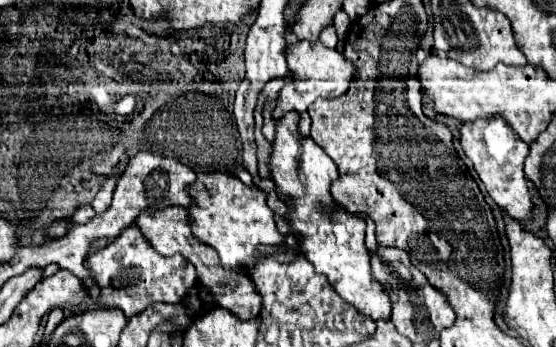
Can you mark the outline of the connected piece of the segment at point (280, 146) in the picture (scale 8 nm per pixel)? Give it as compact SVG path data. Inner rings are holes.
M292 72L284 78L270 80L264 86L264 92L260 94L260 104L256 108L256 146L258 146L258 164L268 172L268 178L276 186L276 194L280 200L286 202L286 222L296 234L296 246L312 262L316 272L328 276L328 282L332 284L334 292L352 306L356 306L364 316L370 316L372 320L390 318L390 300L384 292L382 284L376 284L376 280L370 276L370 252L364 244L366 236L366 222L350 212L346 212L336 200L332 200L330 186L332 180L338 178L338 168L330 160L330 156L310 138L300 138L298 122L300 114L296 110L284 114L284 118L276 124L276 136L272 142L268 142L262 134L262 108L266 102L278 98L278 90L292 80Z

